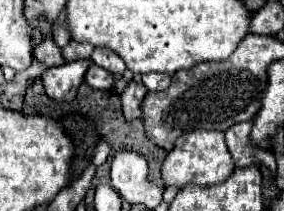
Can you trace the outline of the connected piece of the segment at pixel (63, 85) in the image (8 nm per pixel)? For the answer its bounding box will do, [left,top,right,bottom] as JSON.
[41,59,91,101]

